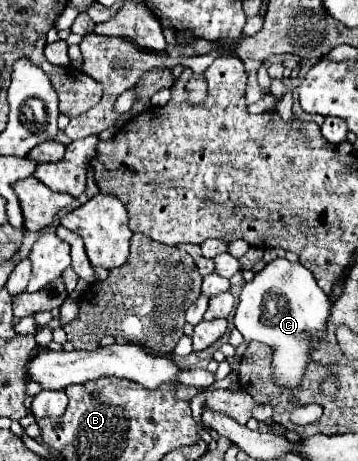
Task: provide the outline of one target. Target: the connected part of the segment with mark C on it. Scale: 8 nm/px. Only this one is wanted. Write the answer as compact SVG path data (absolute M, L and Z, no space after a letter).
M274 259L252 281L244 283L238 307L234 313L234 325L242 333L244 341L260 341L274 349L274 377L280 387L298 387L314 339L322 335L332 303L326 293L318 289L314 275L302 263L290 263L288 259Z

